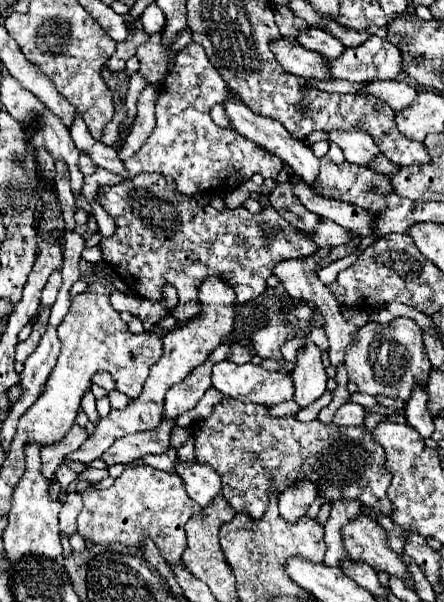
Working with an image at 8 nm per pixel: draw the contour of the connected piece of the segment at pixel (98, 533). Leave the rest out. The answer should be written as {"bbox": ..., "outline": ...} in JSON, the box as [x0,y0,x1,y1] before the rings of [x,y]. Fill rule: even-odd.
{"bbox":[77,466,201,562],"outline":[[[151,466],[125,468],[111,488],[87,488],[81,496],[83,510],[77,516],[77,528],[83,538],[95,544],[119,544],[127,550],[139,550],[143,538],[151,536],[167,562],[181,562],[183,550],[187,548],[183,526],[195,512],[201,512],[201,506],[185,496],[183,482],[175,472],[155,470]]]}

